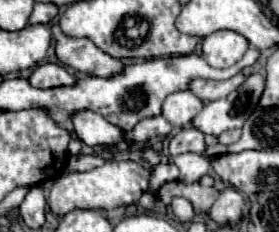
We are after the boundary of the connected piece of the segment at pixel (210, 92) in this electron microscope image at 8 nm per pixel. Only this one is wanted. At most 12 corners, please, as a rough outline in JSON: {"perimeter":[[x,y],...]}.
{"perimeter":[[246,75],[226,81],[192,79],[190,91],[204,103],[230,95]]}

